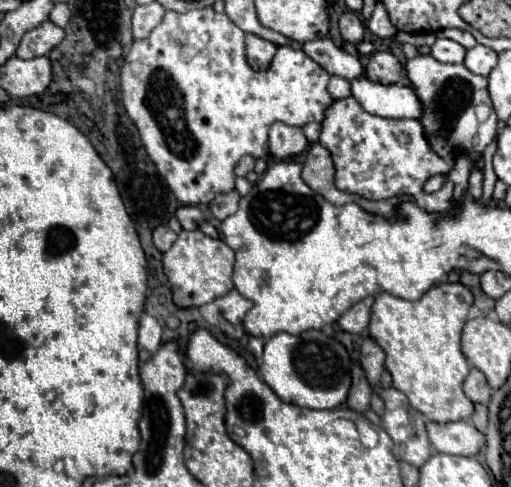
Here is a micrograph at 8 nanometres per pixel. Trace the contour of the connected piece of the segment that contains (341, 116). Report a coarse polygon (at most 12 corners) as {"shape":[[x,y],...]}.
{"shape":[[353,96],[325,110],[319,144],[335,186],[367,200],[415,196],[445,212],[451,182],[419,120],[365,112]]}

